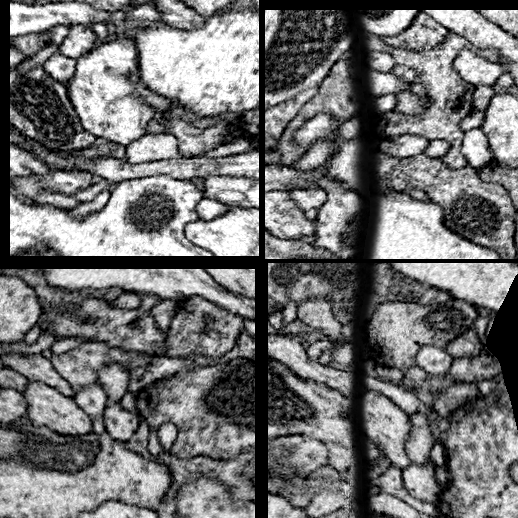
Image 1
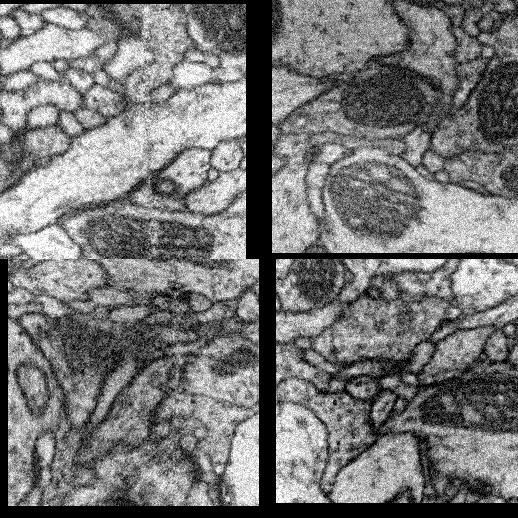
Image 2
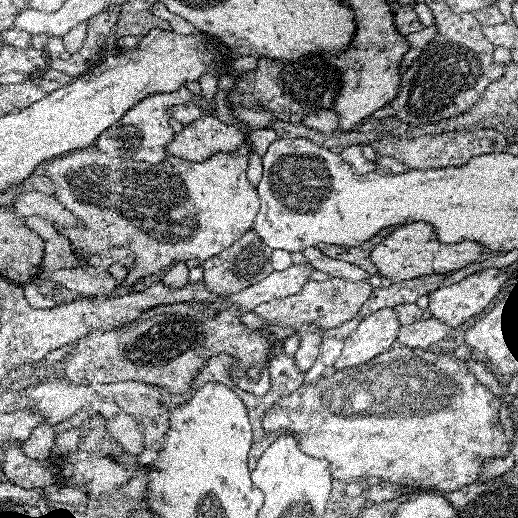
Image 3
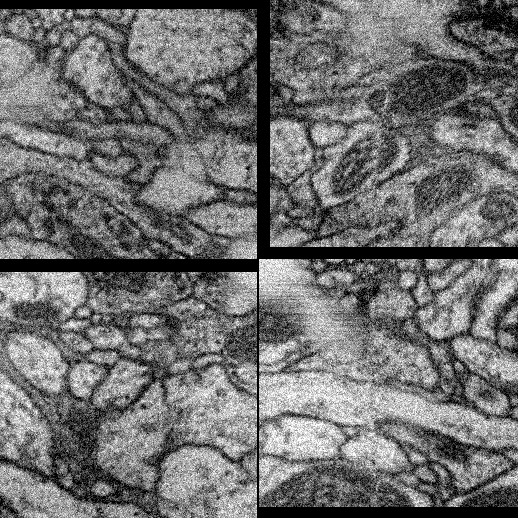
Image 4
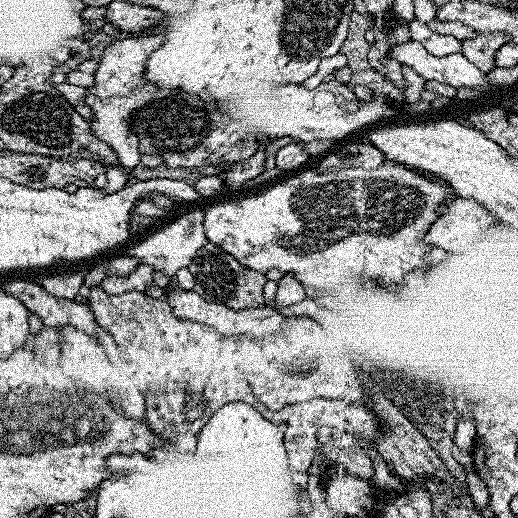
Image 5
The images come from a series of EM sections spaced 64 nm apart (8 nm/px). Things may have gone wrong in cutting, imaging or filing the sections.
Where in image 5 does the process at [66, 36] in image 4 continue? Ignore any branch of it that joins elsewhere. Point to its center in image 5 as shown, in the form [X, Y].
[72, 92]

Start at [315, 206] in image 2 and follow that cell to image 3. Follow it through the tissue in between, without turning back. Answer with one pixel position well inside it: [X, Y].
[255, 171]

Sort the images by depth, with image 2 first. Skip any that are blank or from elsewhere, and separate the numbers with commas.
2, 5, 3, 1, 4

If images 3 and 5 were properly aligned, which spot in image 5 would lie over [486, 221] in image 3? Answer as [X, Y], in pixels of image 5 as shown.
[0, 258]

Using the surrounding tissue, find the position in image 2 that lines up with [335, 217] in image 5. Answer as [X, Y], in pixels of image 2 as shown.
[176, 255]

